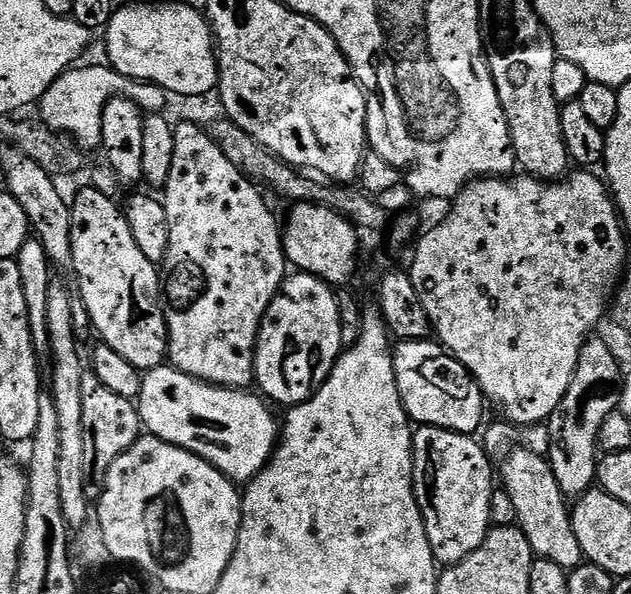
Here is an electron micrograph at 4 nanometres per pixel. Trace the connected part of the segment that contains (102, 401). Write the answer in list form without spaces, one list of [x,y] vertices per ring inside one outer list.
[[[93,372],[84,375],[82,384],[84,391],[84,495],[88,495],[91,503],[97,502],[106,486],[106,476],[116,459],[128,451],[143,436],[144,422],[138,414],[138,406],[134,401],[124,399],[124,395],[116,395],[109,387],[104,387]]]

